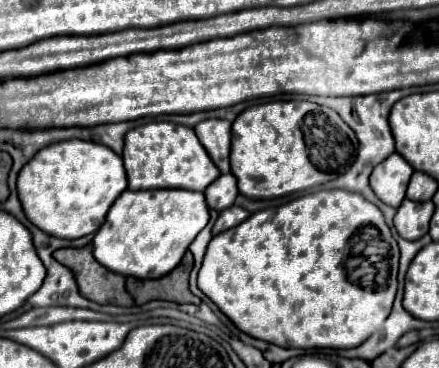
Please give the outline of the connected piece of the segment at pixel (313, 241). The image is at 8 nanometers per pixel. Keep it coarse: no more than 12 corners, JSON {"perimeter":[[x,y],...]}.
{"perimeter":[[323,189],[215,235],[199,289],[247,335],[349,349],[399,247]]}

